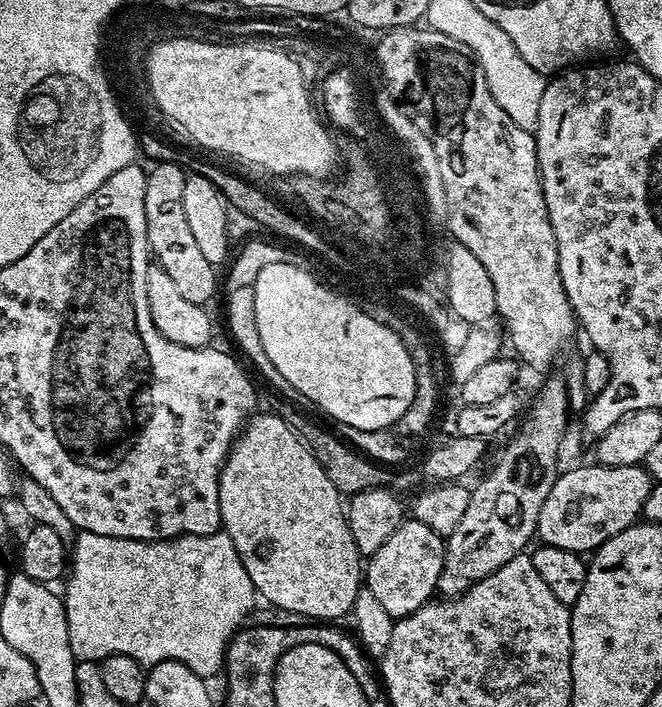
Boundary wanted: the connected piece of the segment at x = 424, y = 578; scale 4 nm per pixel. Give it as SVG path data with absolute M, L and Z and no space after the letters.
M408 518L398 526L398 530L394 530L394 534L390 534L390 539L373 556L367 557L366 587L370 594L378 597L378 602L386 609L386 614L393 618L409 616L437 595L436 583L442 574L445 543L445 537L434 534L430 526L422 526L422 522Z

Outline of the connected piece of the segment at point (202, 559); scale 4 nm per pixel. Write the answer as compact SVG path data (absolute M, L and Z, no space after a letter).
M218 531L205 536L174 536L170 540L131 540L130 538L110 538L93 532L75 533L70 544L70 571L67 573L68 589L62 592L66 622L70 630L70 650L76 655L77 661L104 660L110 654L126 654L134 658L139 664L151 666L173 660L184 664L194 674L211 678L220 676L224 666L224 655L228 653L228 643L232 637L245 627L252 607L258 601L258 593L254 582L250 582L250 574L246 574L246 566L242 566L242 558L238 558L238 550L234 550L234 542L226 531Z

